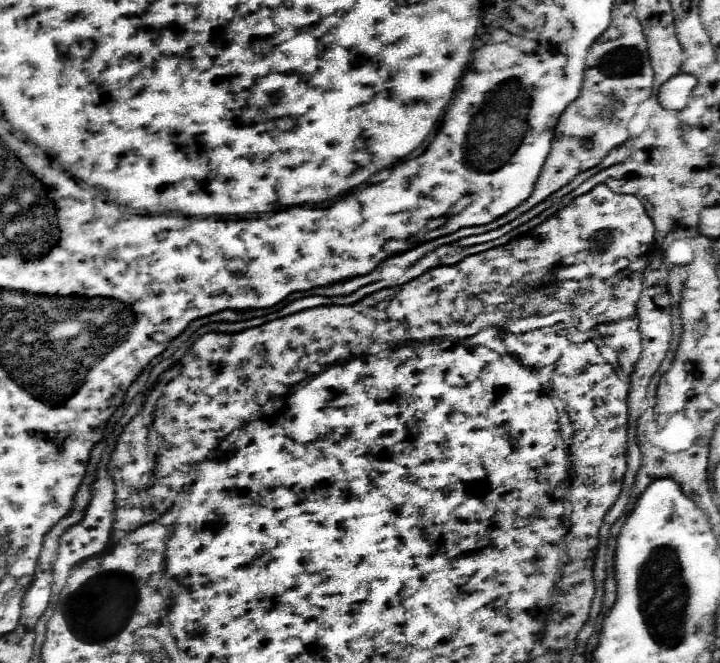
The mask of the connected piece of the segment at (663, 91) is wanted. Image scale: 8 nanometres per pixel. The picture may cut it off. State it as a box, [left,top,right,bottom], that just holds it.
[657,75,697,111]

